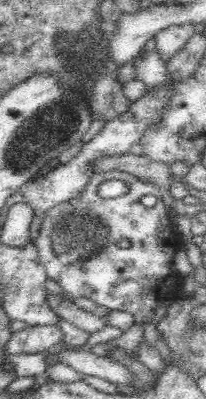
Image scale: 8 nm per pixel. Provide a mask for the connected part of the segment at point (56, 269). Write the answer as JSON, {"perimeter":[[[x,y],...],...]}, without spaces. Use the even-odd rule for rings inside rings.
{"perimeter":[[[109,171],[92,175],[91,180],[86,183],[86,186],[82,188],[82,192],[80,192],[78,196],[74,196],[72,200],[66,200],[66,202],[54,204],[52,208],[48,208],[48,210],[44,212],[44,220],[42,220],[42,224],[40,224],[41,228],[38,238],[36,238],[35,246],[39,252],[40,262],[46,269],[47,278],[51,278],[58,282],[58,284],[60,284],[62,287],[63,294],[65,296],[71,299],[77,297],[90,298],[90,300],[93,300],[96,304],[106,306],[106,308],[109,310],[122,310],[124,312],[131,313],[134,316],[135,325],[145,326],[147,323],[151,322],[155,309],[160,307],[169,298],[175,299],[174,290],[176,290],[178,280],[180,280],[180,274],[175,270],[174,257],[180,250],[181,239],[180,236],[177,235],[172,228],[170,228],[170,222],[170,219],[168,219],[168,213],[166,213],[166,205],[162,199],[162,193],[155,185],[152,185],[152,183],[149,183],[148,181],[138,179],[137,177],[127,174],[126,172]],[[109,179],[117,179],[126,183],[126,185],[128,185],[128,191],[122,194],[122,196],[118,196],[118,198],[102,198],[97,193],[98,185]],[[144,194],[152,194],[152,196],[156,196],[157,203],[151,208],[146,207],[144,204],[142,204],[142,196],[144,196]],[[124,239],[130,241],[130,246],[128,246],[128,248],[120,248],[120,246],[116,246],[117,242],[120,244],[120,240]]]}

